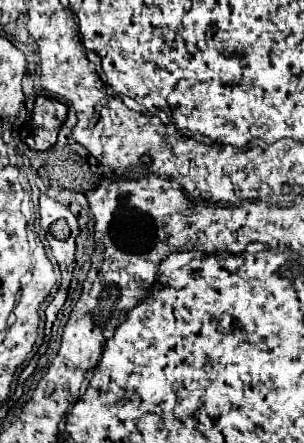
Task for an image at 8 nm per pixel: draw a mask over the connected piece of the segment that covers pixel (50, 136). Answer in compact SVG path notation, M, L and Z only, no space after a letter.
M39 95L35 99L31 119L29 119L29 129L33 139L27 139L27 145L35 151L47 151L55 145L59 127L67 119L67 105L63 105L57 99Z

